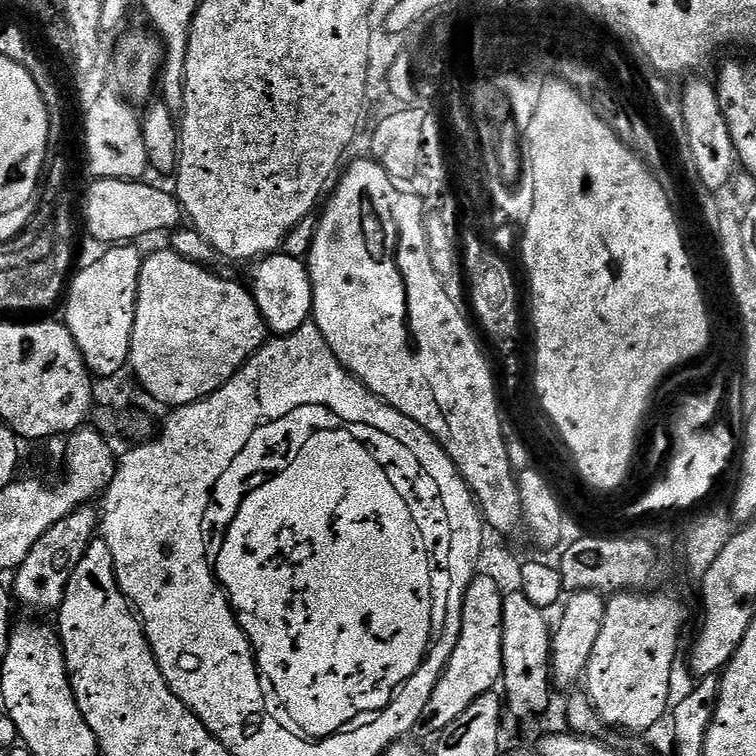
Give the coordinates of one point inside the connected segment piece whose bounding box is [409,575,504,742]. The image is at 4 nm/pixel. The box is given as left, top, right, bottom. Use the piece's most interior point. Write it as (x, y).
(474, 661)

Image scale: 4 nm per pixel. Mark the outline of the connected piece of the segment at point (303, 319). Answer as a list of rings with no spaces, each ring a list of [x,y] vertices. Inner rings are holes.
[[[273,254],[259,257],[248,272],[247,287],[256,299],[258,310],[269,333],[289,336],[294,330],[309,323],[312,314],[312,287],[308,278],[308,267],[296,256]]]

